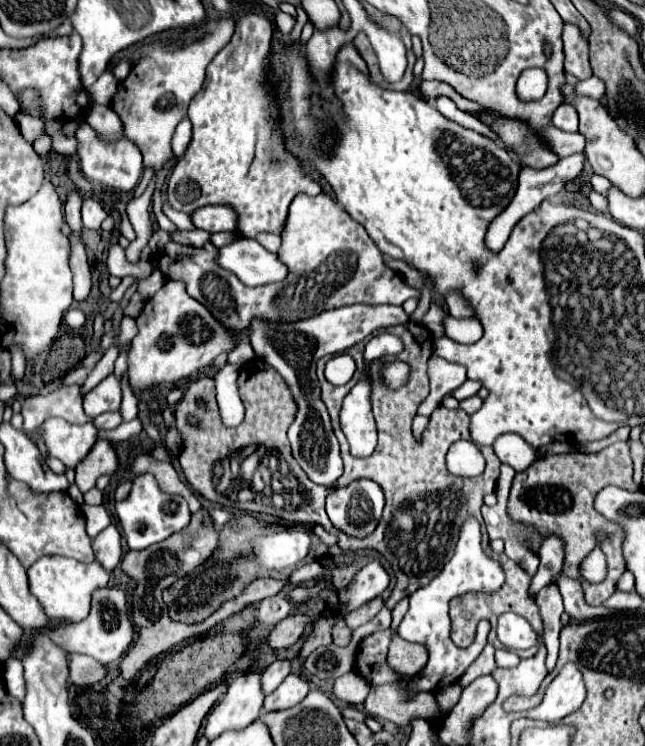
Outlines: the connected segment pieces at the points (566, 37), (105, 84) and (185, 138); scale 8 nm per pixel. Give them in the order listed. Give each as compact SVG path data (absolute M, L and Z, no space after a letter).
M563 24L563 48L565 72L574 75L579 81L591 77L593 70L587 56L587 38L575 24Z
M107 70L107 72L103 72L97 78L97 82L87 92L89 92L91 102L95 102L95 104L109 104L111 98L113 98L113 94L115 94L115 90L117 90L117 80Z
M183 118L177 124L173 140L171 140L171 148L173 148L175 158L179 158L179 154L185 152L185 146L189 144L189 140L191 140L191 122L189 122L189 118Z

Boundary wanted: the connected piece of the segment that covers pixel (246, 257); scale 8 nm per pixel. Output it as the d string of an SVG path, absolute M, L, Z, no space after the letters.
M239 238L229 246L219 248L221 266L237 274L245 286L263 286L283 282L289 274L289 268L279 260L277 254L265 250L257 240Z

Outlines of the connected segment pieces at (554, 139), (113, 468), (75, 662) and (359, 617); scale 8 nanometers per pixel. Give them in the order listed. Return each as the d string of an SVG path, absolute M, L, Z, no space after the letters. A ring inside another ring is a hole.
M547 126L543 130L543 134L545 134L545 140L549 142L549 146L553 146L553 150L557 150L557 156L561 156L561 158L583 152L585 142L587 142L583 134L563 132L563 130L557 130L555 126Z
M99 440L97 446L89 452L89 458L81 462L75 470L75 482L81 492L87 492L95 486L95 480L103 474L113 476L119 470L119 458L109 440Z
M69 654L69 682L75 686L91 686L107 678L109 668L95 658L87 658L81 654Z
M377 596L375 600L371 600L371 602L367 602L365 606L361 606L361 608L357 608L357 610L353 610L349 616L347 616L347 626L351 626L351 628L359 628L361 624L367 624L381 608L383 608L383 598L381 596Z

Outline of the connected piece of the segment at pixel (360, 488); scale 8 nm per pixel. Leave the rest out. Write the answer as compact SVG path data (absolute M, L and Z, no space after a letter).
M357 480L327 496L327 516L335 528L351 536L367 536L375 530L383 512L383 490L373 480Z

